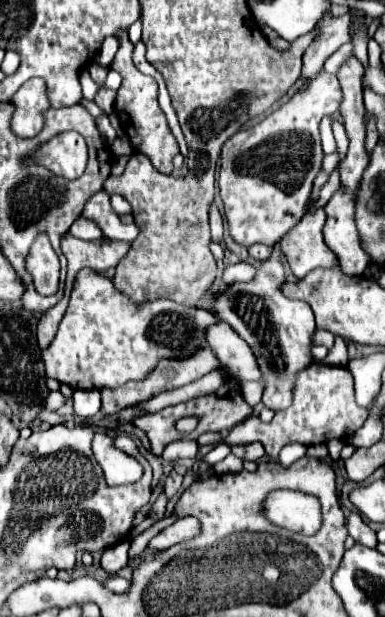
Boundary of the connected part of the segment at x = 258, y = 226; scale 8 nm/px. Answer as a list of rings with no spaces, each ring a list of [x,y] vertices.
[[[326,71],[318,73],[302,93],[294,93],[294,97],[282,105],[278,111],[268,115],[264,121],[258,123],[258,127],[248,131],[238,131],[234,137],[230,137],[220,155],[220,197],[224,201],[224,213],[228,219],[230,235],[236,243],[242,243],[246,247],[254,243],[274,245],[280,237],[284,237],[304,215],[306,201],[310,197],[312,181],[318,175],[322,167],[322,147],[320,147],[320,135],[318,135],[318,123],[324,115],[332,115],[338,111],[338,103],[342,103],[342,89],[338,85],[336,75],[330,75]]]

